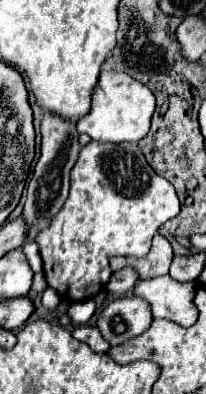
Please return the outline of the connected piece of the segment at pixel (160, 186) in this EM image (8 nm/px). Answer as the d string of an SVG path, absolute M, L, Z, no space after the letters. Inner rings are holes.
M92 140L90 144L86 144L86 146L82 148L82 154L80 154L80 158L78 158L78 162L76 162L76 166L74 166L74 170L72 170L72 174L70 174L70 196L68 196L68 200L64 202L62 210L52 218L50 226L48 226L46 230L38 232L36 238L34 238L34 242L36 242L38 248L40 248L40 256L42 256L42 260L44 260L44 274L46 274L48 286L52 286L64 300L70 300L70 302L80 302L80 300L86 300L86 298L94 298L94 296L108 284L108 280L110 280L112 270L110 270L108 258L112 258L112 256L146 256L148 250L150 250L152 236L158 232L158 228L160 228L166 220L174 218L178 212L180 212L180 202L178 202L176 192L174 192L174 186L172 186L166 178L158 176L158 174L150 168L150 164L146 162L146 158L144 158L142 150L138 148L138 144L102 144L102 142L94 142L94 140Z

